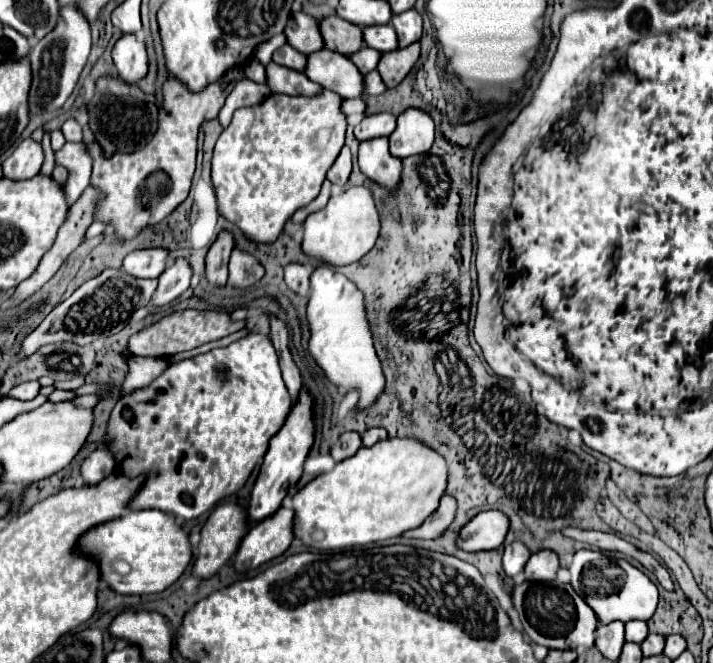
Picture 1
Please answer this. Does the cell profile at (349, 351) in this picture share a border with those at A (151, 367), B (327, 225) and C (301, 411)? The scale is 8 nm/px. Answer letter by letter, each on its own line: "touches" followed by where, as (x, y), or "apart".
A: apart
B: touches (326, 264)
C: apart

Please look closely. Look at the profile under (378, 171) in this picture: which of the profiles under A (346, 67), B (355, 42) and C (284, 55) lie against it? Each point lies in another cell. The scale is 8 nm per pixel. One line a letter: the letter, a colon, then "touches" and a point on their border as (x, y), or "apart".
A: apart
B: apart
C: apart

